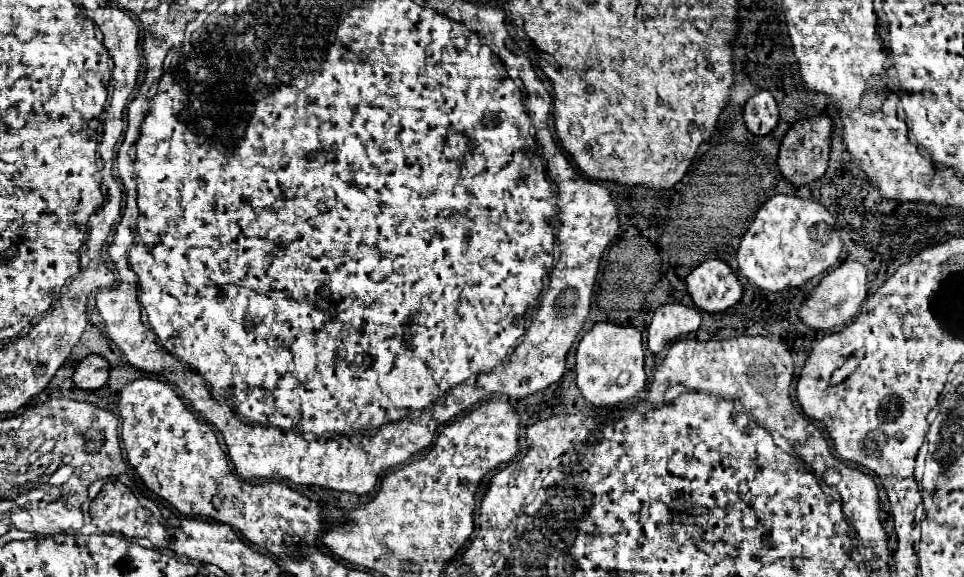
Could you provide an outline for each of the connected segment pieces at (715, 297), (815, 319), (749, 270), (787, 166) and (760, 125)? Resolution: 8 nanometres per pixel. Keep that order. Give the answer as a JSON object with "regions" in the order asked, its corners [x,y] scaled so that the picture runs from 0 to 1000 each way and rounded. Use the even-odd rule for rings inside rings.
{"regions":[[[[746,449],[723,459],[711,480],[711,494],[721,529],[729,539],[752,539],[771,511],[767,484],[756,459]]],[[[877,452],[852,484],[848,501],[835,518],[829,549],[835,563],[850,574],[858,574],[883,556],[891,539],[893,525],[897,522],[897,515],[899,515],[899,466],[889,452]]],[[[804,338],[789,355],[779,393],[771,407],[765,432],[765,459],[769,477],[787,501],[812,504],[829,497],[866,459],[872,428],[866,380],[852,352],[821,338]]],[[[850,199],[837,210],[827,210],[814,234],[814,241],[810,244],[808,255],[808,272],[806,272],[806,289],[810,296],[810,303],[825,324],[837,321],[845,310],[850,310],[856,293],[858,293],[858,279],[860,279],[860,237],[862,237],[862,224],[864,213],[860,203]]],[[[787,154],[781,168],[771,182],[771,210],[775,224],[783,234],[796,234],[808,206],[806,179],[796,154]]]]}

